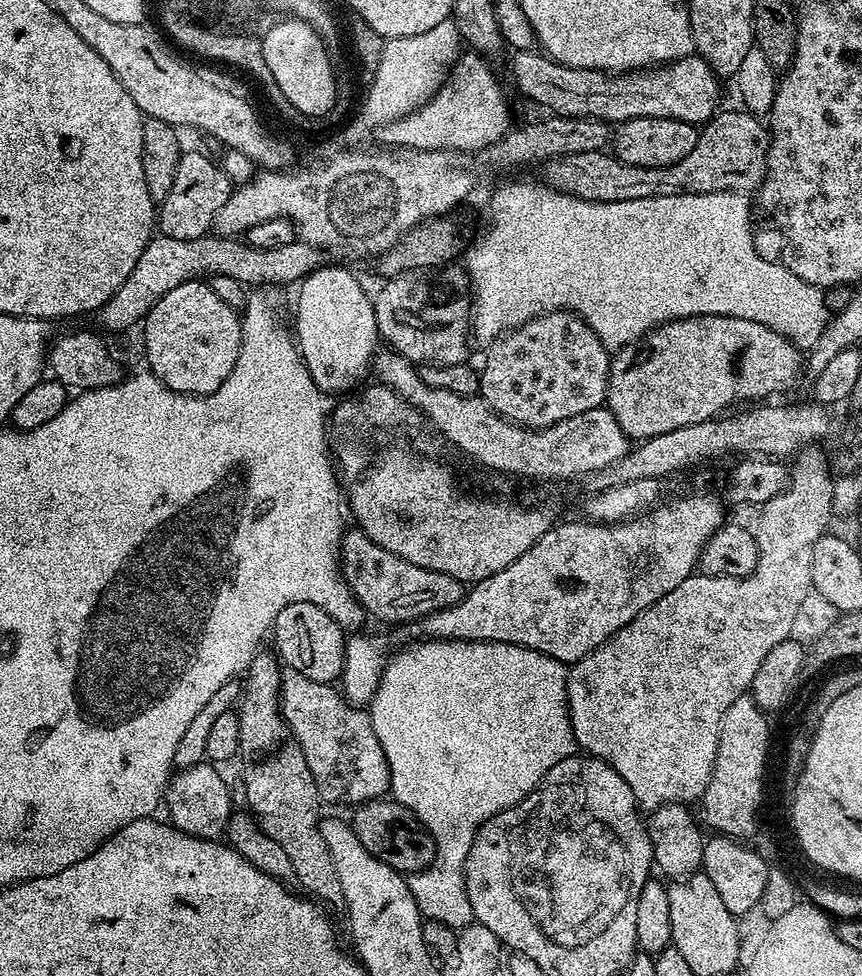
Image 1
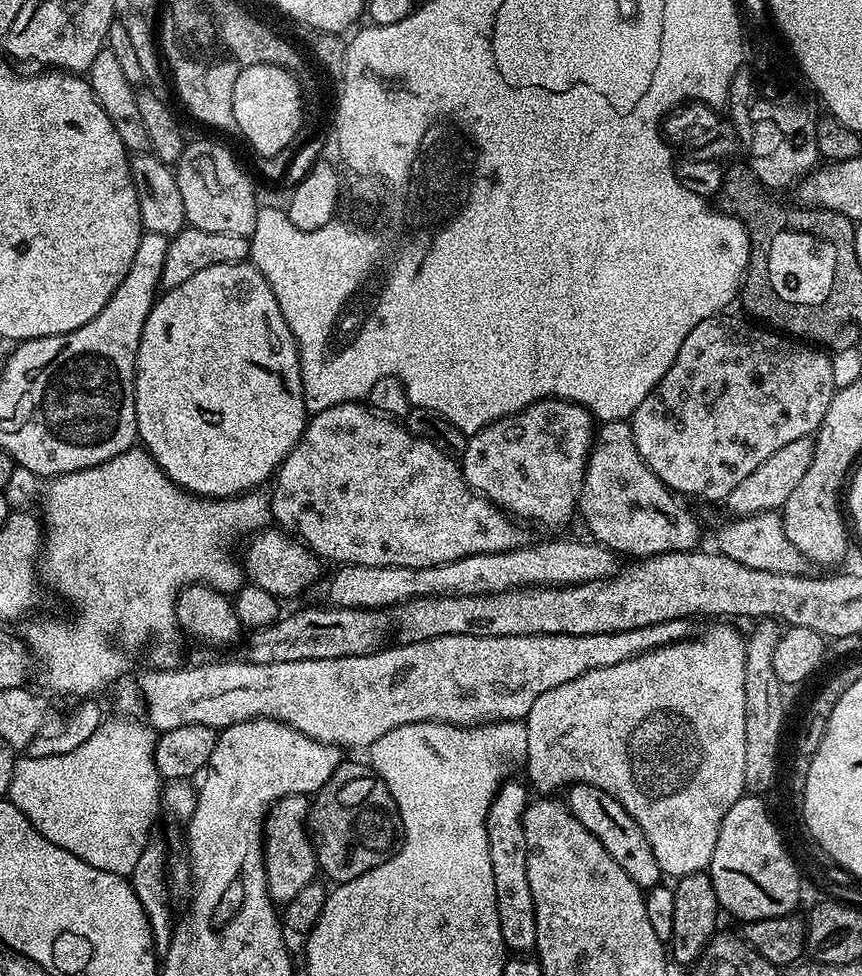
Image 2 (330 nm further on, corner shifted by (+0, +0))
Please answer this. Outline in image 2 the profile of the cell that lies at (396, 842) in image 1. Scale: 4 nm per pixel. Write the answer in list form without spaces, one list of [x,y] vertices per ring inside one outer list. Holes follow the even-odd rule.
[[[341,762],[334,774],[321,786],[319,792],[311,797],[308,810],[308,830],[316,851],[316,862],[321,873],[324,872],[336,884],[345,884],[370,870],[382,866],[394,853],[399,852],[404,839],[404,823],[398,806],[390,790],[381,782],[379,776],[367,763],[348,764]]]

